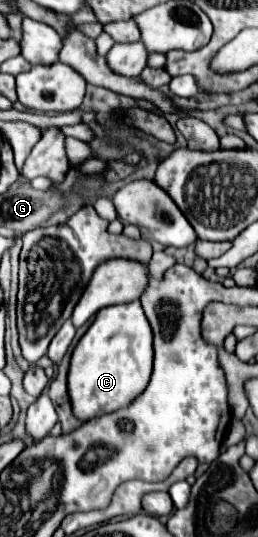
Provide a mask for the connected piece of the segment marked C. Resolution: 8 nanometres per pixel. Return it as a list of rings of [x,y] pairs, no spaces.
[[[138,301],[126,305],[112,305],[98,311],[94,323],[78,341],[70,371],[68,393],[74,415],[80,421],[88,421],[96,415],[126,407],[148,385],[152,373],[152,331],[146,323],[146,315]]]

